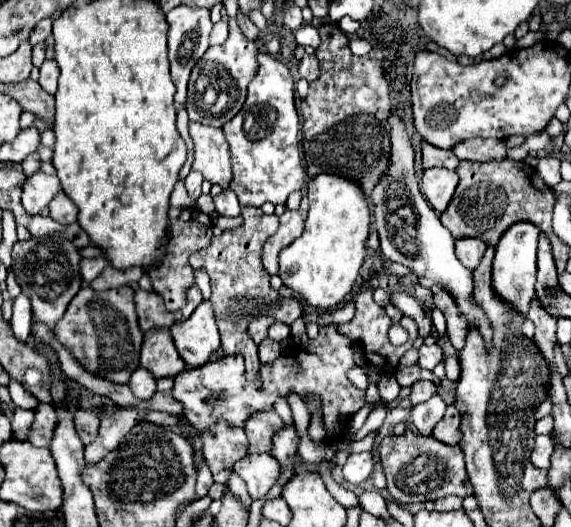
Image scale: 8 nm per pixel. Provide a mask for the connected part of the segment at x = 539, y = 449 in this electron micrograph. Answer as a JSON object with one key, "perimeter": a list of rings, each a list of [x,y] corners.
{"perimeter":[[[548,434],[544,436],[536,436],[536,444],[534,444],[534,450],[532,450],[532,464],[536,468],[544,468],[548,470],[548,458],[552,456],[552,438],[548,438]]]}

